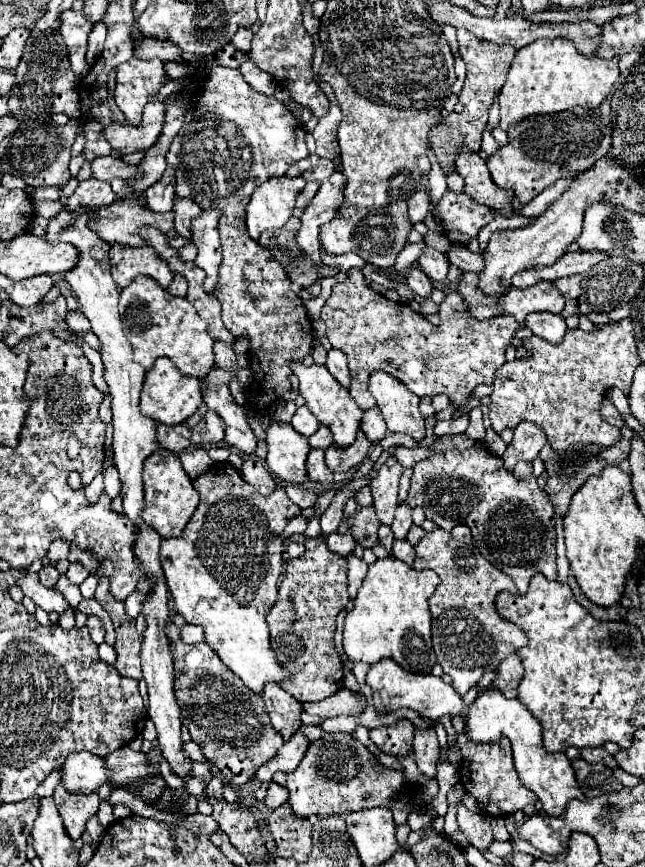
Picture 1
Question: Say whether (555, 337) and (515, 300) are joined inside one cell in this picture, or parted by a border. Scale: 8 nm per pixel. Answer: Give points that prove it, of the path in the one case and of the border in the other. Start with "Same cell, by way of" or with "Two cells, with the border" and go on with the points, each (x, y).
Two cells, with the border (524, 325), (526, 317), (530, 313), (542, 311), (562, 313)

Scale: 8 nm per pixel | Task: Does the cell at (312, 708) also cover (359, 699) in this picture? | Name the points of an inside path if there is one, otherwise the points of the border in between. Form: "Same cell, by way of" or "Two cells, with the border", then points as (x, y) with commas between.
Same cell, by way of (335, 704)

